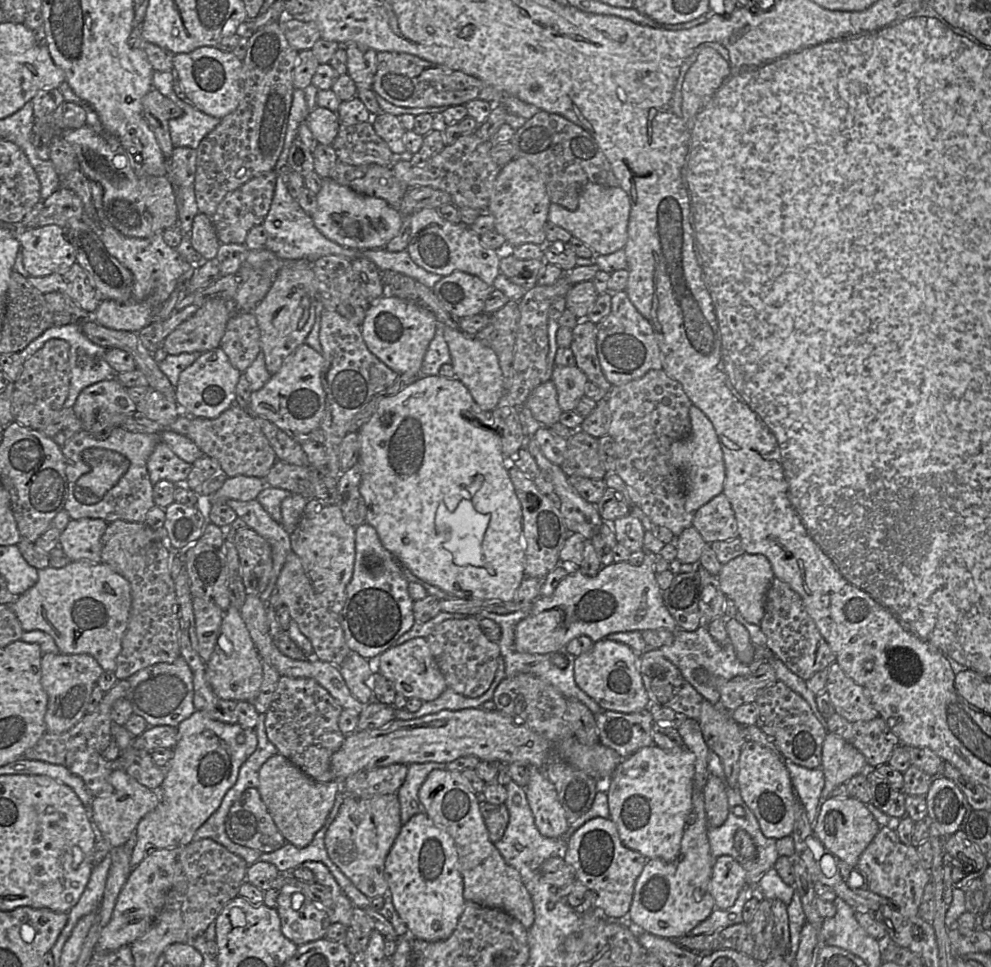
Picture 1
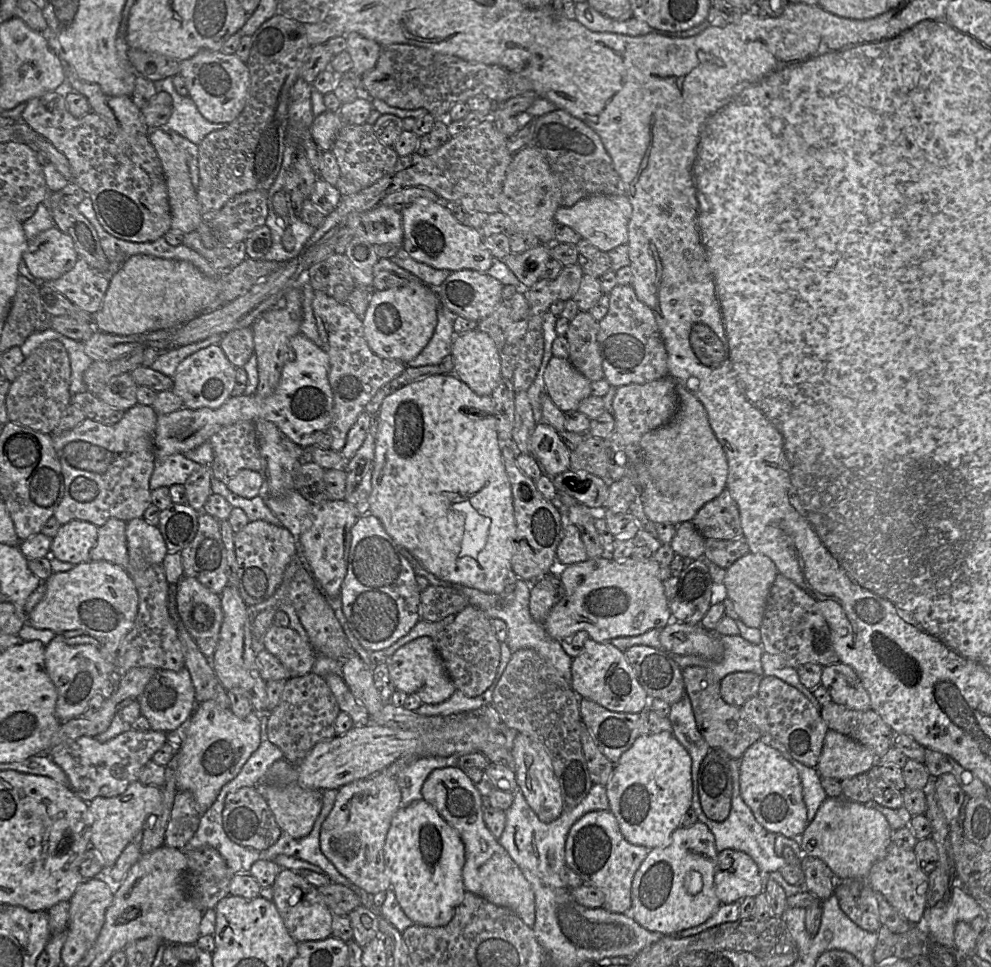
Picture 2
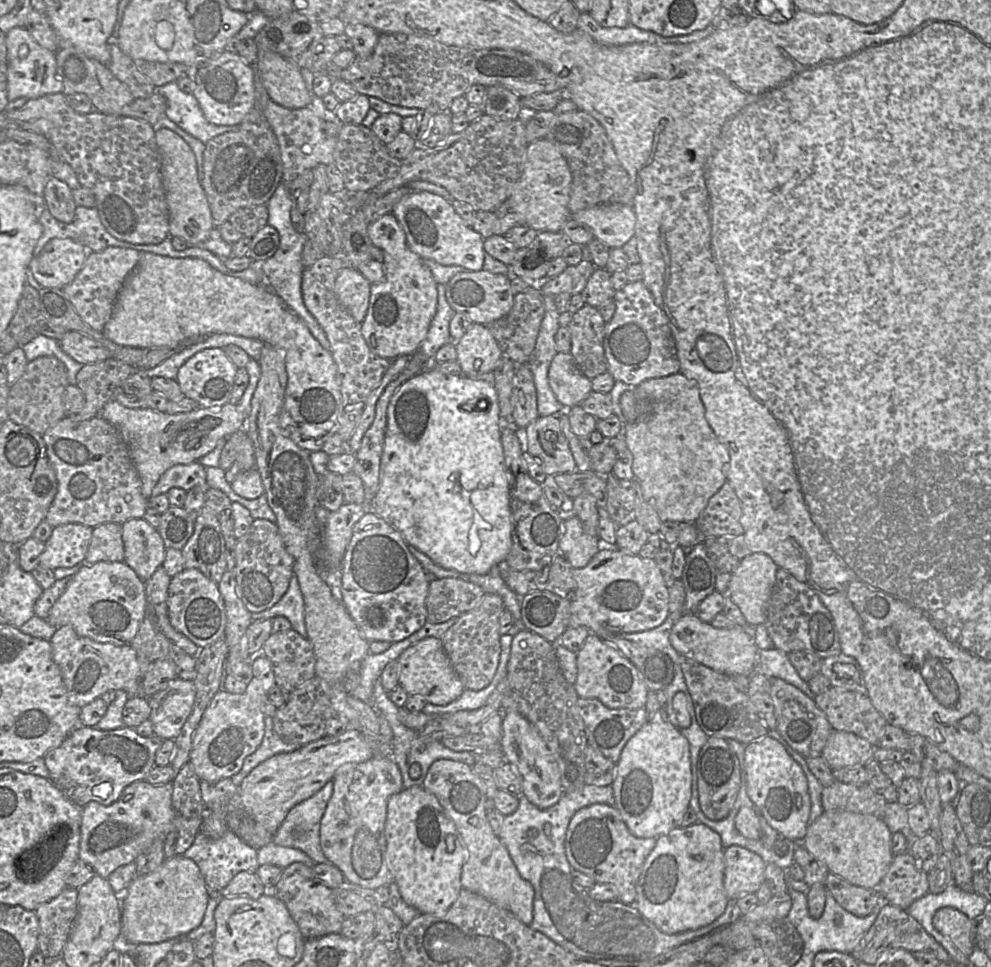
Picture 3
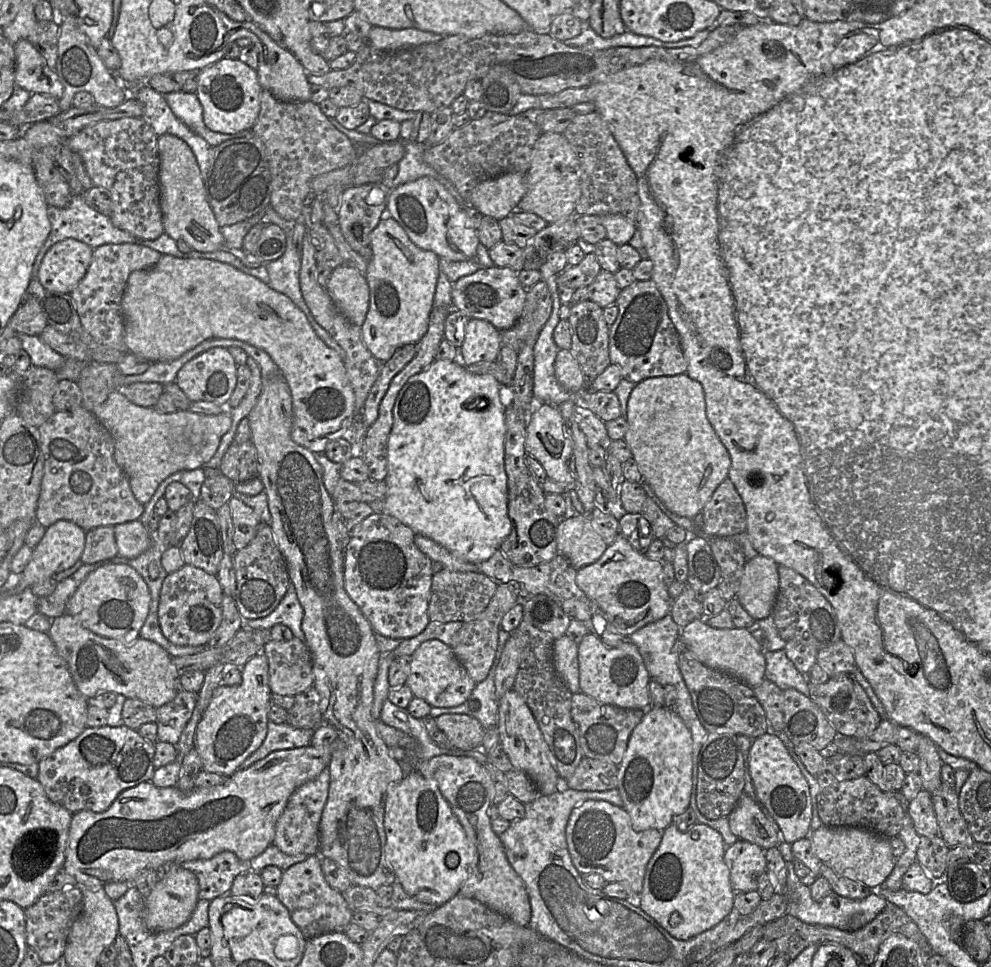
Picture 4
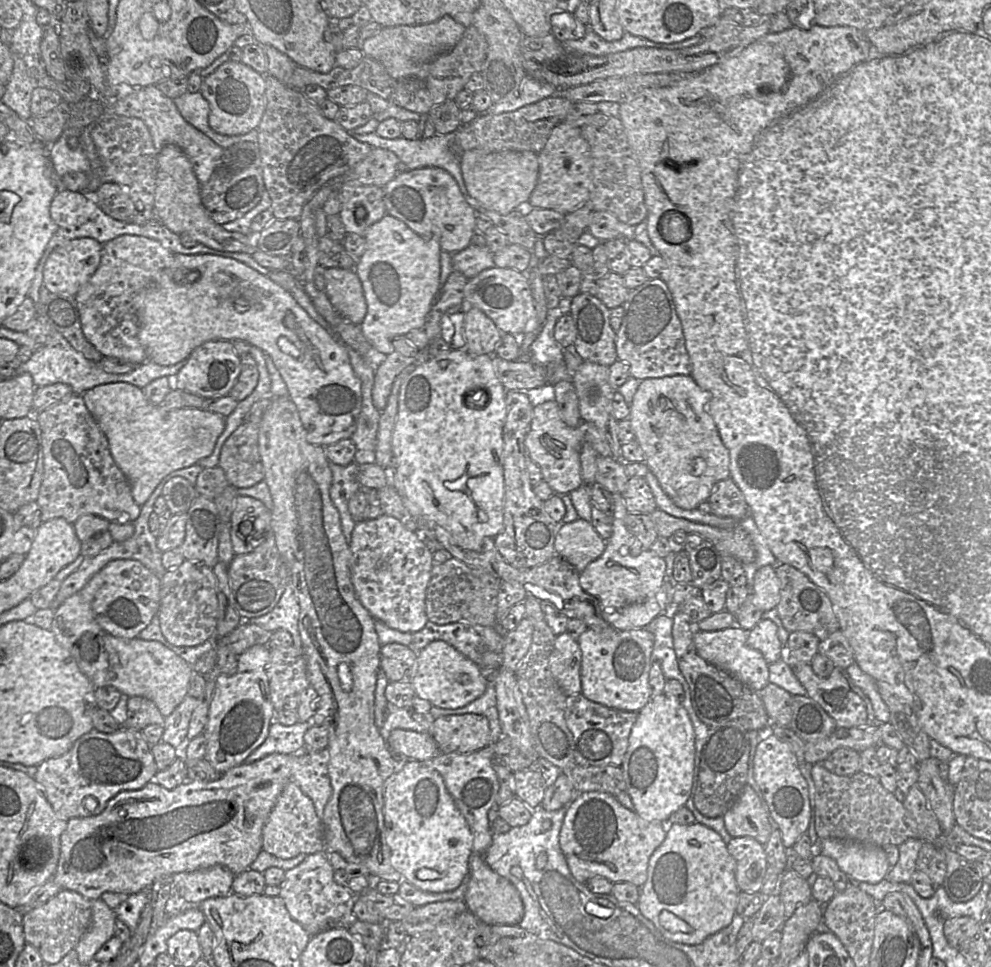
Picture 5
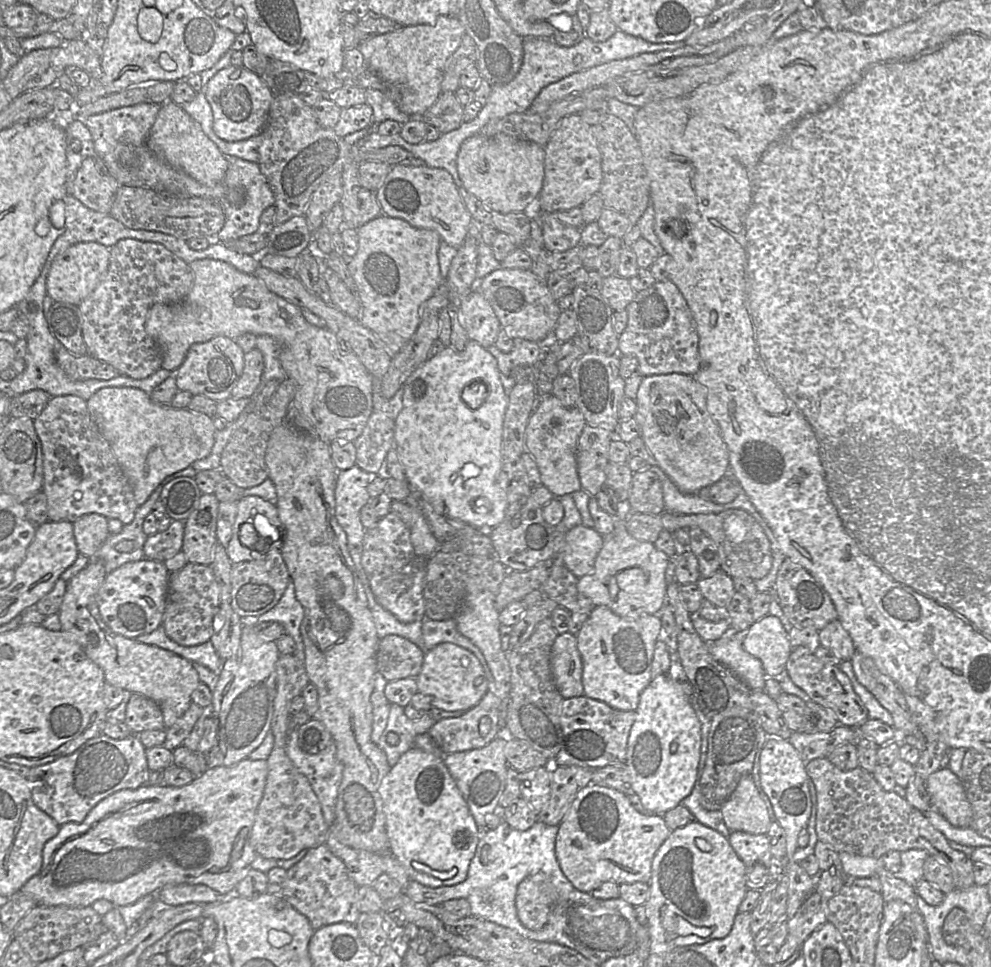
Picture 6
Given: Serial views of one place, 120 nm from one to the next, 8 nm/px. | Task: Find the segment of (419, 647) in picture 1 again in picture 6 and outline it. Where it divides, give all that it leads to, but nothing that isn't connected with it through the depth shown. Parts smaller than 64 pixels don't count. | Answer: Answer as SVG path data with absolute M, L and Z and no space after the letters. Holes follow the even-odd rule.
M443 642L425 651L420 673L415 678L418 692L428 696L432 707L444 711L468 711L489 691L489 681L478 658L465 648Z

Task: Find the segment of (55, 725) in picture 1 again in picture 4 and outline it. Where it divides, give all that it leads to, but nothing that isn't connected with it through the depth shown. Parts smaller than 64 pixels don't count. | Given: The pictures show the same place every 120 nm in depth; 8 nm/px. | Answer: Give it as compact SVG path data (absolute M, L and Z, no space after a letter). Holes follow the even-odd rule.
M67 613L52 619L47 633L67 663L78 690L88 700L103 692L113 692L159 708L172 701L180 689L173 658L153 641L138 637L132 644L125 644L105 638L84 628Z

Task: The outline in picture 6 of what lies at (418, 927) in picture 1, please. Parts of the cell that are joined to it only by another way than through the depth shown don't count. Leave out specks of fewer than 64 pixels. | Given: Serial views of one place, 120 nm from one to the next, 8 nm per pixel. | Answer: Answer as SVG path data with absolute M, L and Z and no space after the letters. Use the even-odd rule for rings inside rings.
M412 747L402 754L380 785L386 816L386 830L393 855L406 868L412 881L437 888L463 882L475 855L483 830L479 828L443 757Z

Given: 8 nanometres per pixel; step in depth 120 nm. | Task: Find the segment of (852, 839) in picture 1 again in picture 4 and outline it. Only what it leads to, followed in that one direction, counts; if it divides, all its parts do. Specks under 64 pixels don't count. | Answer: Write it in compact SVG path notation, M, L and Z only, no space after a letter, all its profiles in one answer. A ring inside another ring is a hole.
M828 827L811 830L809 838L816 856L838 874L856 880L870 889L879 889L893 870L895 858L890 838L859 827Z

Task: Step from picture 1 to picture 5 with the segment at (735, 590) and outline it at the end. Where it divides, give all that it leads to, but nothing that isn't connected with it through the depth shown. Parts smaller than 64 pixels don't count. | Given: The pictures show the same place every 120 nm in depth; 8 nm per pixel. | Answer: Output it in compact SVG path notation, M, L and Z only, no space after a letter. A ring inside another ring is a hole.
M773 566L759 568L754 577L751 601L763 612L777 607L780 601L780 581Z

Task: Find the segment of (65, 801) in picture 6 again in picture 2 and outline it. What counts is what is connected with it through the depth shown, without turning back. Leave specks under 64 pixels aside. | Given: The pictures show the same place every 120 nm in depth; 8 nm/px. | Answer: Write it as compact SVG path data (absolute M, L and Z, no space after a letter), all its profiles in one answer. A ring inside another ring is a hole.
M129 728L104 743L97 741L95 737L80 737L42 754L48 754L65 772L69 787L76 795L90 803L98 796L110 798L123 794L132 782L138 780L141 769L169 740L169 735L174 734L153 730L141 732Z

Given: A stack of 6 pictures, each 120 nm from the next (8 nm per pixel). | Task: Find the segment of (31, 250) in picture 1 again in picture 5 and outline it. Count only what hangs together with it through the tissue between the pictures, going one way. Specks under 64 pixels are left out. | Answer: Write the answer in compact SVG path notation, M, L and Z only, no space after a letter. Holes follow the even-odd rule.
M76 238L56 247L43 268L43 284L53 294L75 296L97 270L101 244L94 238Z

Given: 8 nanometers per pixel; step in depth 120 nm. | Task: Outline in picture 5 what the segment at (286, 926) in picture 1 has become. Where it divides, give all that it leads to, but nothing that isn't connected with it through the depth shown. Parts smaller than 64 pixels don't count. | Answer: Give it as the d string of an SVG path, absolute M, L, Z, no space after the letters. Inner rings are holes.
M325 852L308 854L300 864L287 870L279 889L278 896L289 915L311 937L326 930L348 929L357 920L353 913L356 895L334 881L333 868Z

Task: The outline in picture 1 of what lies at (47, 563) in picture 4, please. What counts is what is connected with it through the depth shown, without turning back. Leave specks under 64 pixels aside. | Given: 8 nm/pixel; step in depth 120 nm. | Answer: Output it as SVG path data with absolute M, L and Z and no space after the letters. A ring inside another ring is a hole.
M81 518L70 520L66 528L61 531L58 546L70 561L101 562L102 536L108 522L100 518Z

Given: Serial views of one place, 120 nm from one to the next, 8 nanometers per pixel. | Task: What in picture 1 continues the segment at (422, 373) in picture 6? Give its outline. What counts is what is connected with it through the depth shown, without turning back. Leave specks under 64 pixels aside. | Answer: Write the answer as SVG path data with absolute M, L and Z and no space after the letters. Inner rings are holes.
M424 375L419 380L407 386L397 394L392 396L383 396L378 403L378 407L375 413L358 430L359 443L360 443L360 455L358 463L360 464L361 467L361 483L359 491L366 506L366 522L375 528L382 545L395 557L395 559L401 564L402 567L408 568L419 579L440 588L441 590L455 596L456 598L461 598L461 599L484 599L484 600L499 599L502 601L510 601L513 599L517 588L520 586L522 580L525 577L524 575L525 549L524 549L523 531L522 531L521 503L515 493L513 483L508 473L508 462L510 461L504 456L502 452L501 436L496 430L493 429L493 424L494 424L493 412L483 410L474 401L469 390L457 378L445 378L439 375L436 376ZM384 416L390 417L390 422L388 424L384 423ZM442 502L446 505L447 509L450 511L449 514L450 518L452 519L449 519L450 522L447 521L447 523L441 523L439 531L437 531L435 525L435 515L439 504Z

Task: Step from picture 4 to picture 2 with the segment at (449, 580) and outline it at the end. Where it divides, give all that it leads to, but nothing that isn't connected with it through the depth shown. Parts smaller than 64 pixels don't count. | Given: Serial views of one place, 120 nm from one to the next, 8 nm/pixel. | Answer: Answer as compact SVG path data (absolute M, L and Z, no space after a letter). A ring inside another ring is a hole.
M430 584L420 594L420 619L430 622L440 621L448 615L456 615L467 605L468 598L454 587Z

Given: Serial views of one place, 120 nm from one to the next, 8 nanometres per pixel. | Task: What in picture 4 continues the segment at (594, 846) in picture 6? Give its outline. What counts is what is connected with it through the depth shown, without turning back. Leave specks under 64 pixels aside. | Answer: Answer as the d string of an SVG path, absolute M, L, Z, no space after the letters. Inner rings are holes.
M586 800L571 811L565 836L572 863L581 875L599 874L606 883L621 883L629 888L632 897L639 897L646 866L661 842L662 831L636 832L623 807L605 800Z

